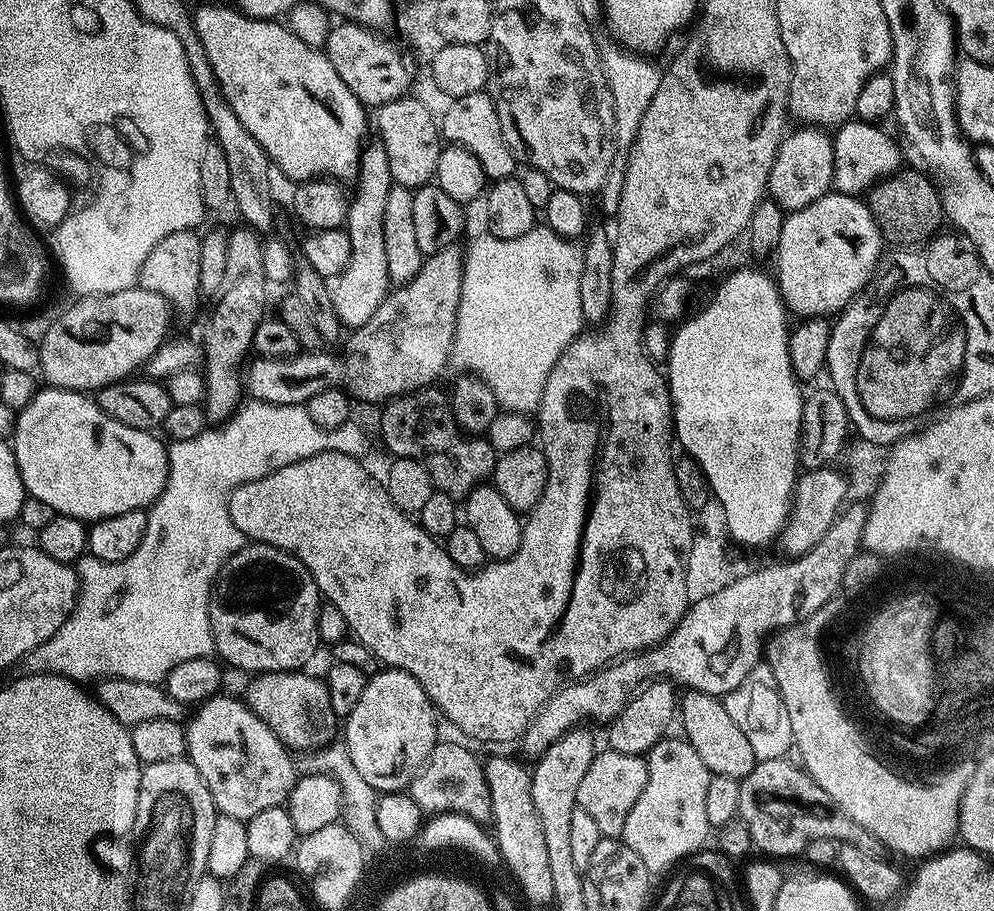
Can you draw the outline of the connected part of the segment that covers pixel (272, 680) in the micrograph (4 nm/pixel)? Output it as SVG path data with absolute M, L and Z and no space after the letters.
M297 670L295 672L261 672L253 675L249 680L252 681L248 684L247 708L266 724L289 753L313 752L316 754L337 739L338 717L334 714L334 706L330 706L330 690L321 677L319 680L318 677L311 676L308 670Z

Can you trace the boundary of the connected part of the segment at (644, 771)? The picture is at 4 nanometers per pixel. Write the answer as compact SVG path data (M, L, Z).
M611 750L597 751L596 757L578 782L576 807L586 810L590 819L598 826L601 837L623 837L626 818L630 810L634 810L634 802L638 802L648 777L648 761L644 756L634 754L618 754Z

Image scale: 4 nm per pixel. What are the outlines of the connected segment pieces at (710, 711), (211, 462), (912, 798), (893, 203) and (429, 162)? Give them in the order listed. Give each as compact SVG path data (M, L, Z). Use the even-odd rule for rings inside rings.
M685 691L678 704L678 716L684 719L683 739L694 746L698 758L706 762L712 775L729 776L741 781L750 774L750 770L754 770L758 763L754 749L746 739L746 734L742 734L741 728L730 719L730 714L726 714L726 706L721 697L705 692Z
M249 399L247 402L241 403L240 407L236 409L234 415L230 416L221 426L216 429L212 436L201 434L190 438L186 442L172 442L167 445L168 450L168 484L162 490L162 494L156 500L156 503L151 508L147 509L148 521L146 522L146 534L142 538L142 542L138 546L138 550L134 550L134 554L130 554L130 558L126 558L122 562L102 562L101 560L93 560L91 555L85 554L76 561L74 567L78 577L78 591L75 597L75 604L72 611L69 612L67 618L62 622L59 630L55 632L49 640L42 642L32 652L29 652L24 657L22 664L29 673L33 672L52 672L56 676L65 676L68 680L75 680L77 682L85 682L84 680L92 680L91 682L99 682L102 680L133 680L134 682L150 682L151 684L160 684L167 681L170 670L174 670L174 666L178 666L178 662L186 662L190 658L202 658L203 656L212 656L214 652L214 645L212 643L212 631L210 630L210 622L208 621L208 596L212 593L212 582L220 572L221 566L232 557L238 549L244 547L246 537L242 534L242 530L238 530L238 526L234 526L234 518L230 518L230 510L228 509L228 495L238 486L254 482L258 478L262 478L266 474L270 474L274 470L282 470L282 466L290 466L290 462L302 462L302 458L310 458L312 456L312 426L314 422L310 419L307 407L304 404L271 404L270 402L262 402L261 400Z
M826 601L814 614L797 619L796 623L783 629L775 637L776 645L771 645L766 660L772 669L778 690L782 694L782 702L786 706L786 714L790 714L790 730L795 751L800 751L799 763L805 772L826 790L826 794L846 813L862 830L870 830L874 838L878 838L889 853L900 856L920 856L931 858L947 849L957 839L960 830L960 799L964 794L964 776L960 772L952 772L948 780L940 780L940 784L932 784L932 788L912 788L912 784L900 784L896 776L888 776L876 760L868 760L864 752L860 752L860 740L856 740L856 732L848 728L848 720L836 712L836 704L832 704L832 696L828 696L828 688L824 688L824 672L820 672L820 660L816 660L816 628L828 620L832 614L832 603Z
M918 171L895 172L871 189L866 200L869 205L875 206L876 222L880 225L881 237L887 243L889 240L892 244L904 244L900 246L923 246L941 231L940 223L944 224L946 220L938 188Z
M405 94L399 100L391 100L380 105L374 112L374 132L380 135L377 136L378 142L386 150L386 158L390 161L390 174L393 184L400 184L403 188L415 190L424 184L433 183L442 147L442 137L434 116L432 120L431 110L422 101L415 100L412 94Z

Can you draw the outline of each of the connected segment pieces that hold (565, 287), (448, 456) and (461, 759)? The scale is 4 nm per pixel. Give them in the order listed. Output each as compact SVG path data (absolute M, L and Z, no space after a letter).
M547 226L531 228L522 238L498 238L491 234L476 236L463 253L460 269L460 301L456 310L456 336L452 339L453 365L481 380L489 388L497 405L508 414L535 413L542 390L554 362L574 337L580 335L586 321L582 314L582 266L584 257L575 243L567 242Z
M429 386L421 388L419 392L409 392L406 396L398 396L387 401L379 409L380 436L384 439L385 446L393 452L393 457L416 460L426 470L426 474L430 474L430 482L435 491L445 492L447 496L460 502L491 477L492 471L496 469L498 454L490 446L487 438L467 438L458 434L449 409L445 405L444 408L440 405L444 396L440 392L435 392L436 390L435 387Z
M437 742L430 750L426 762L412 779L410 794L414 802L418 802L421 813L456 813L484 826L492 819L490 786L482 760L467 748L467 743L464 744Z

